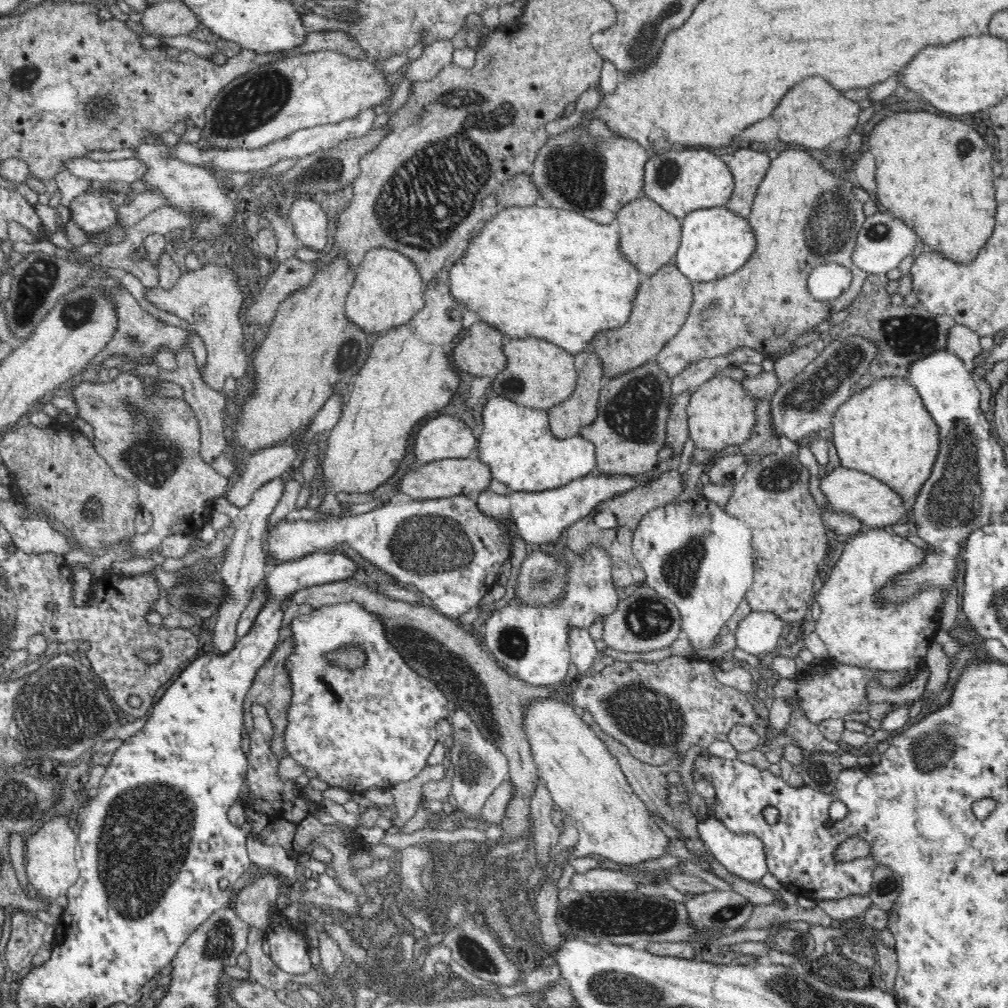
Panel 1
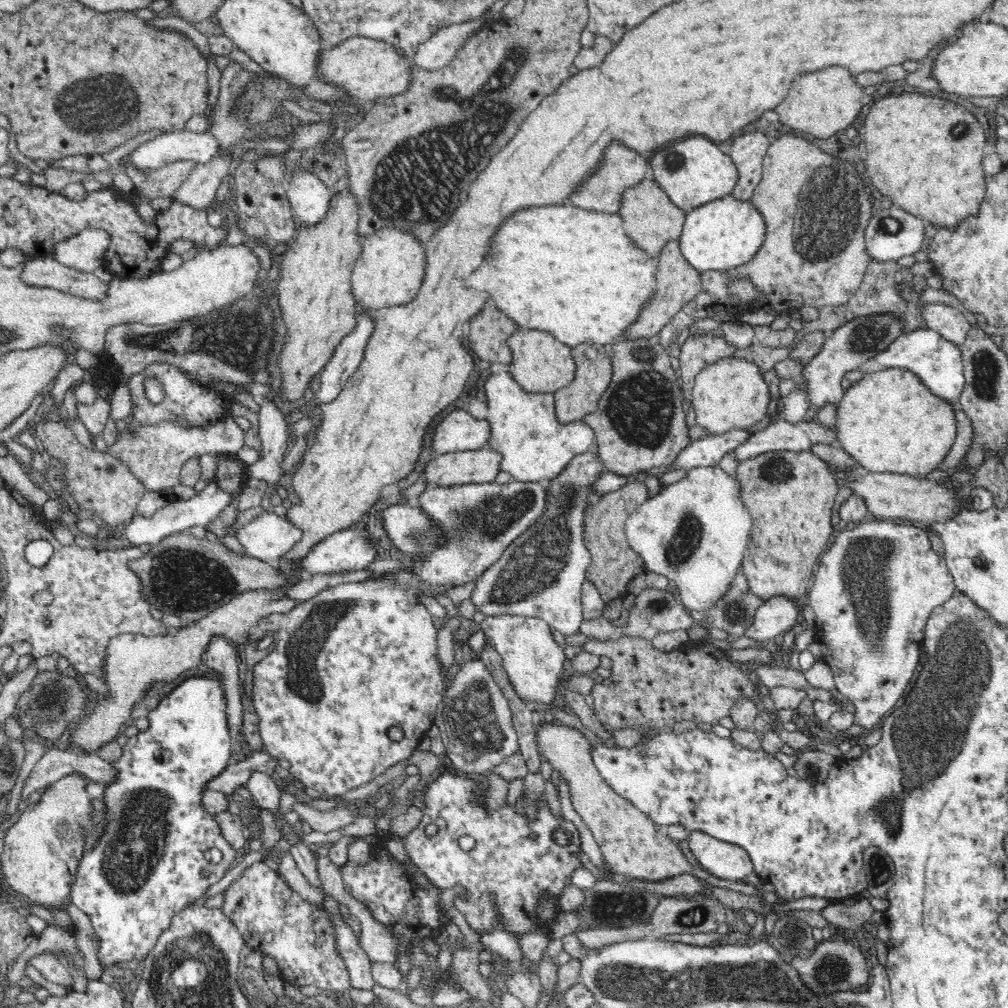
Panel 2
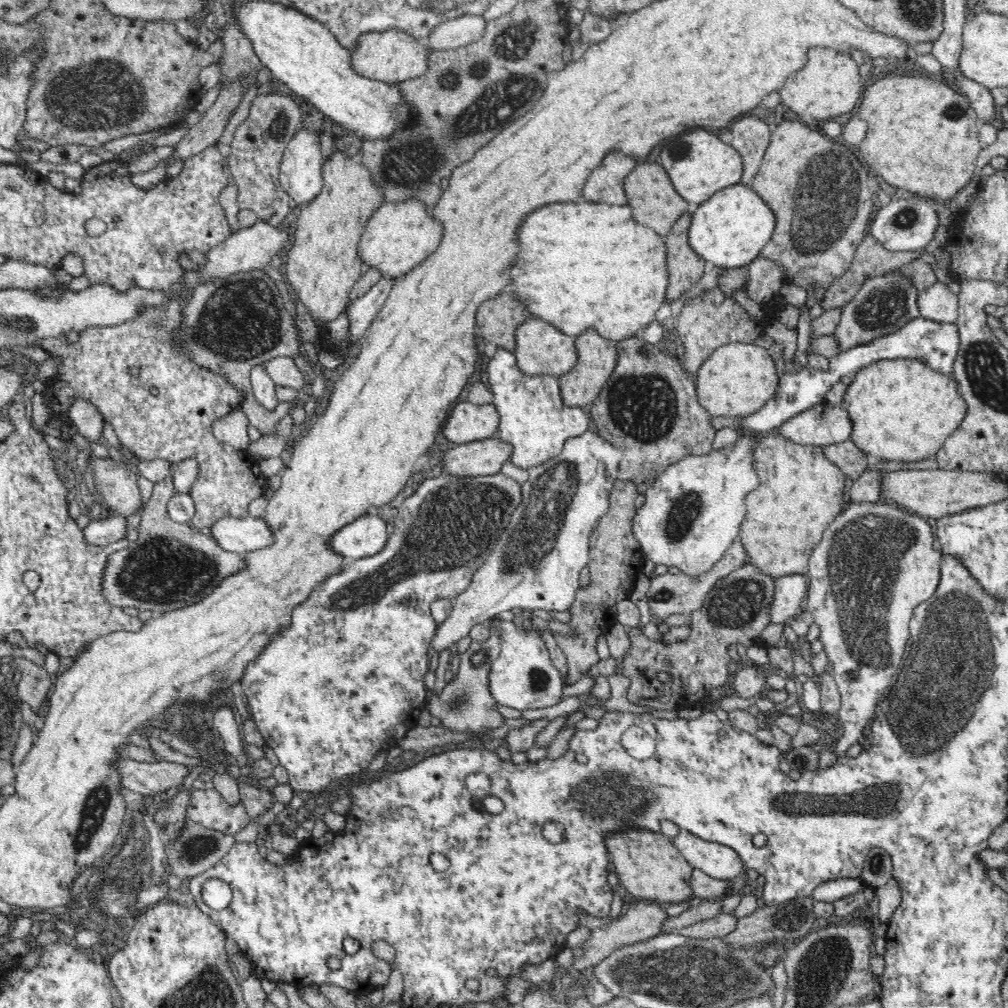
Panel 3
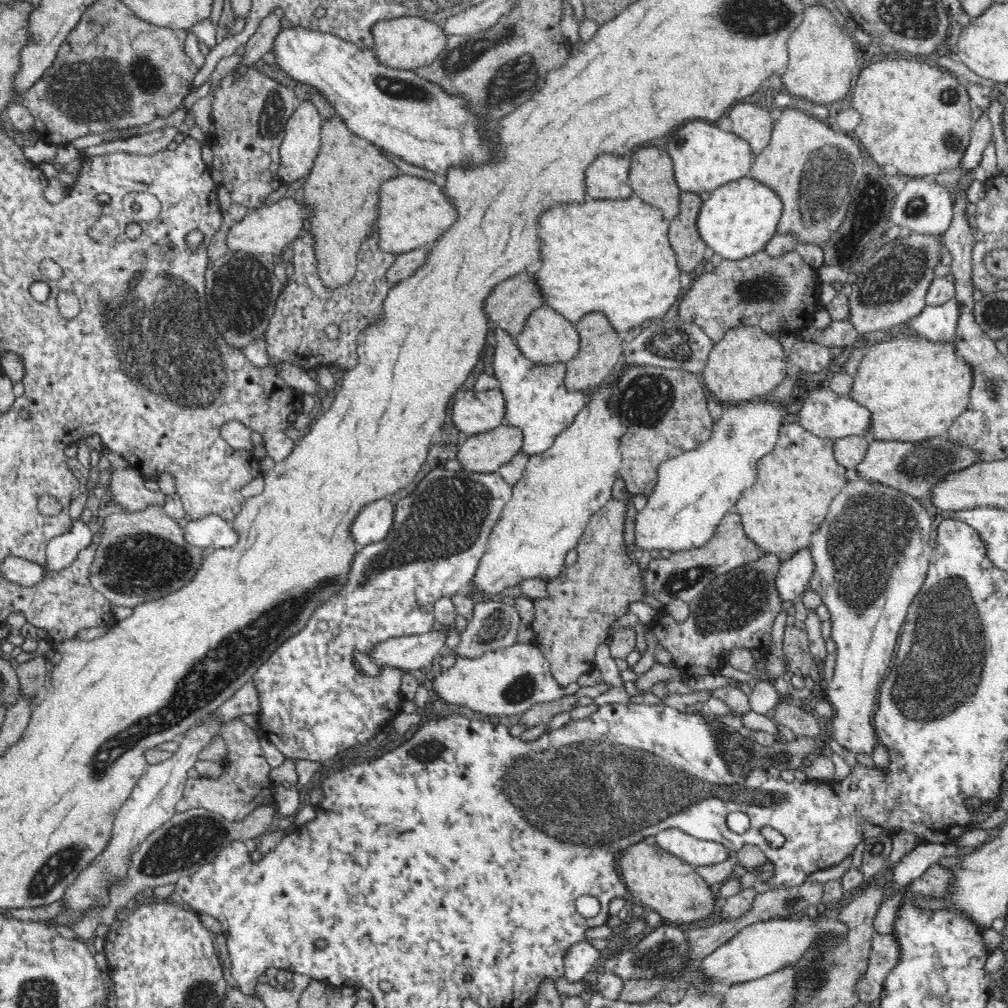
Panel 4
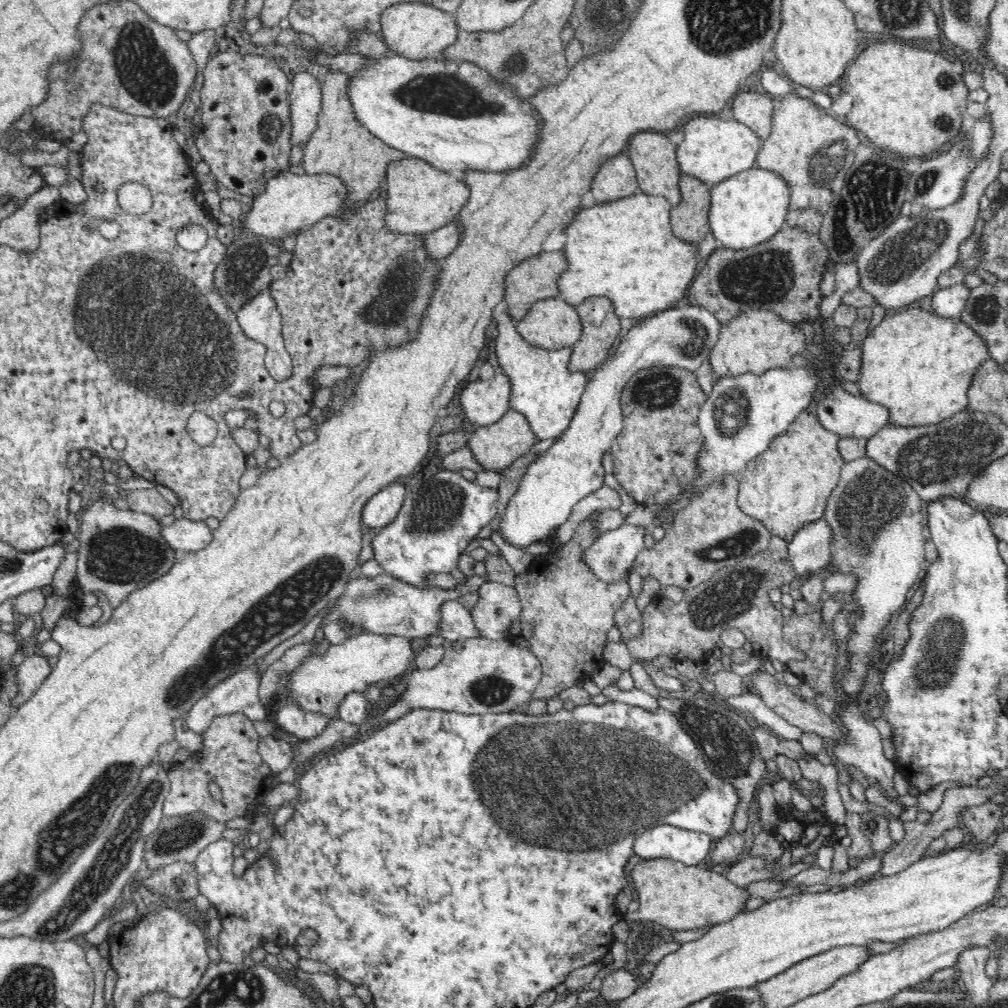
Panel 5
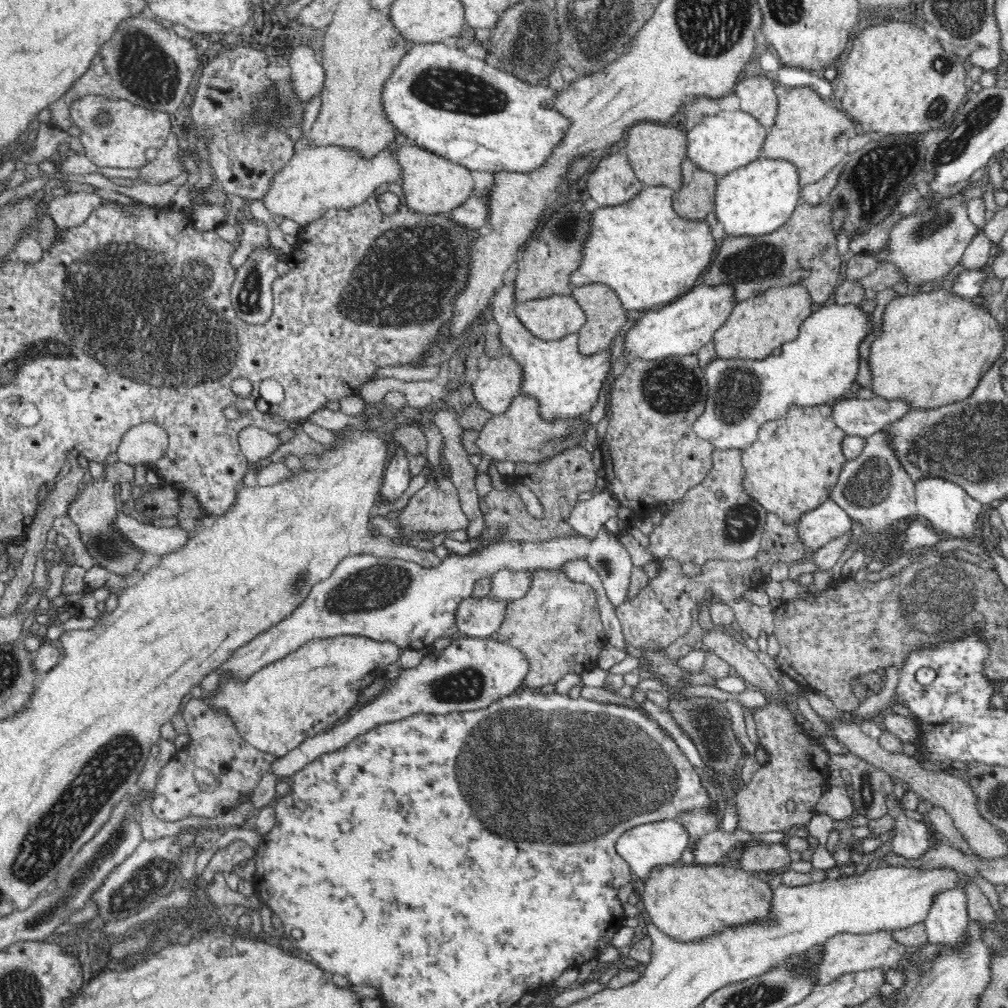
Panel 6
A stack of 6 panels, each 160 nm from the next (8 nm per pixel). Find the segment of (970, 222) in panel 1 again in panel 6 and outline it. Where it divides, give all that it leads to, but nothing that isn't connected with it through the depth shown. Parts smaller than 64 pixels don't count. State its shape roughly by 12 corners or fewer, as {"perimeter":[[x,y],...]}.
{"perimeter":[[910,22],[867,27],[840,106],[925,134],[969,98],[959,55]]}

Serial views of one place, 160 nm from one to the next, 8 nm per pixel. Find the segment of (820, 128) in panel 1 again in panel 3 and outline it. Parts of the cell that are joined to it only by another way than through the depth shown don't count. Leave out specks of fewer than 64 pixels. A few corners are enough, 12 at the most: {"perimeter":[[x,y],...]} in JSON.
{"perimeter":[[816,46],[779,90],[800,116],[825,122],[858,106],[850,55]]}

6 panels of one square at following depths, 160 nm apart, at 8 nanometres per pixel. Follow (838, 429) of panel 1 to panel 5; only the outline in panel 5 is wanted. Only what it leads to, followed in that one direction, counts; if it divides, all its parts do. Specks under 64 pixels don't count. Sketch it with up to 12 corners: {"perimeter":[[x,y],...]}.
{"perimeter":[[913,306],[863,340],[860,396],[894,426],[968,407],[991,354],[963,320]]}

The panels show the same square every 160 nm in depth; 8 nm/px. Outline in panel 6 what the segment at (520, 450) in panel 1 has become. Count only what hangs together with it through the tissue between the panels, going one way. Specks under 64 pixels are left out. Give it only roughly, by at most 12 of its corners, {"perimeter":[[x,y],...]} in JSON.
{"perimeter":[[507,276],[491,298],[500,342],[523,372],[519,393],[546,421],[598,403],[611,348],[582,356],[578,333],[534,336]]}

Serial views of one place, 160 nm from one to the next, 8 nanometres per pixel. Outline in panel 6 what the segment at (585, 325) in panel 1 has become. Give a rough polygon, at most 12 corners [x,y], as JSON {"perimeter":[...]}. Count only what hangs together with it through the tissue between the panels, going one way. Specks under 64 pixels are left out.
{"perimeter":[[673,191],[598,207],[573,287],[601,282],[627,310],[700,281],[716,248]]}

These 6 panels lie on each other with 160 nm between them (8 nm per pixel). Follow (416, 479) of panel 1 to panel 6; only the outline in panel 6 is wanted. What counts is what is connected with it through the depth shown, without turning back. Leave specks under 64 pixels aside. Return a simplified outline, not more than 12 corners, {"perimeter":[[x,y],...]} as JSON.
{"perimeter":[[519,393],[476,446],[494,460],[537,463],[580,446],[589,414],[546,421]]}

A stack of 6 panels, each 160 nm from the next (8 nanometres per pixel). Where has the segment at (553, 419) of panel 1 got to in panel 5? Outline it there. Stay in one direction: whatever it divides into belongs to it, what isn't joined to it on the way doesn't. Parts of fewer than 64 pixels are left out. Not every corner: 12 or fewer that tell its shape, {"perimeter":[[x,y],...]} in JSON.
{"perimeter":[[590,296],[575,307],[583,326],[570,372],[593,372],[620,334],[613,302]]}

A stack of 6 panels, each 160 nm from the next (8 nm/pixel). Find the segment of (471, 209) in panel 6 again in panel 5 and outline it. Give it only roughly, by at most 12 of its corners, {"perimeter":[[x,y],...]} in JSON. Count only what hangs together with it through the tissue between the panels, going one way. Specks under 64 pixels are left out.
{"perimeter":[[459,217],[423,236],[427,254],[443,260],[461,239]]}

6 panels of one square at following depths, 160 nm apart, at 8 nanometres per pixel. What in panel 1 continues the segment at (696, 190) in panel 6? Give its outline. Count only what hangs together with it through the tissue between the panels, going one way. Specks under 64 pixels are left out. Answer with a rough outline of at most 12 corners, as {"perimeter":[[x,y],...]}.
{"perimeter":[[674,260],[642,280],[620,332],[591,340],[605,380],[650,360],[686,322]]}

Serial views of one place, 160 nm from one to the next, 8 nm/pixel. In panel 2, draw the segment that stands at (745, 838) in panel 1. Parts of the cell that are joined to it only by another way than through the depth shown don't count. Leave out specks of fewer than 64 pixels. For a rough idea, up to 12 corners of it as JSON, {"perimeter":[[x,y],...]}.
{"perimeter":[[694,831],[688,845],[718,878],[742,882],[754,873],[734,843]]}

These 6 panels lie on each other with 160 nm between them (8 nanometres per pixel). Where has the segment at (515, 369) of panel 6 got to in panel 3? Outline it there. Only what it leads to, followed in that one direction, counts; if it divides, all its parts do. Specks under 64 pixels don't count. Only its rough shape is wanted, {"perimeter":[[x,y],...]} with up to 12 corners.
{"perimeter":[[460,402],[444,436],[464,445],[496,436],[494,404]]}

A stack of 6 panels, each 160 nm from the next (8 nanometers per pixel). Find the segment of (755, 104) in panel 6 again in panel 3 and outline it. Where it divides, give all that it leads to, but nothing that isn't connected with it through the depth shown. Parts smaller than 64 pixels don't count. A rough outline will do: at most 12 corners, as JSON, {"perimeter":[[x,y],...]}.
{"perimeter":[[740,116],[730,144],[743,164],[740,182],[758,174],[770,144],[768,120]]}

